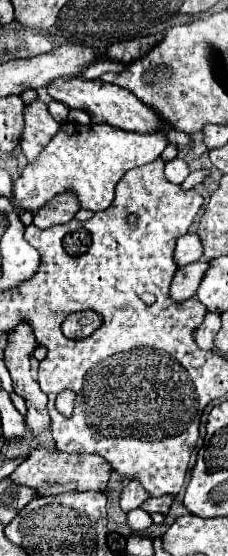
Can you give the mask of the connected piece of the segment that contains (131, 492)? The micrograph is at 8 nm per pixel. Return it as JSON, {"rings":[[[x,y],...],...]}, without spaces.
{"rings":[[[131,481],[121,492],[120,507],[125,513],[128,513],[139,508],[146,499],[148,499],[148,495],[146,495],[146,491],[142,491],[142,485],[138,481]]]}

